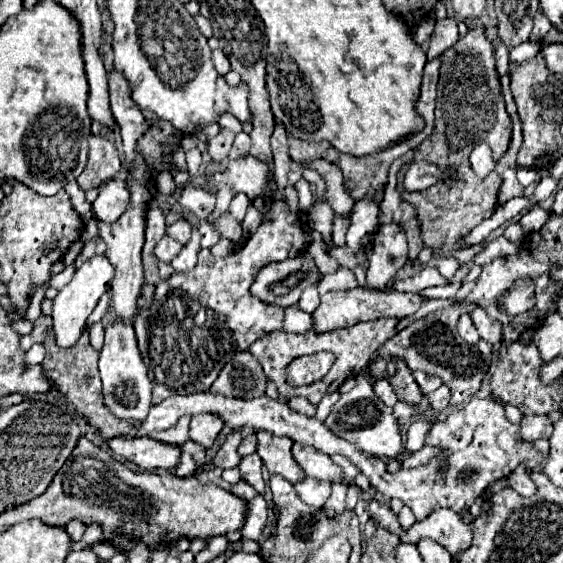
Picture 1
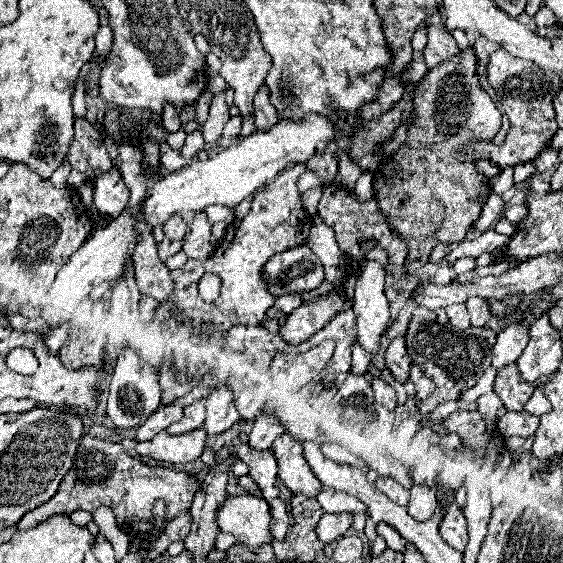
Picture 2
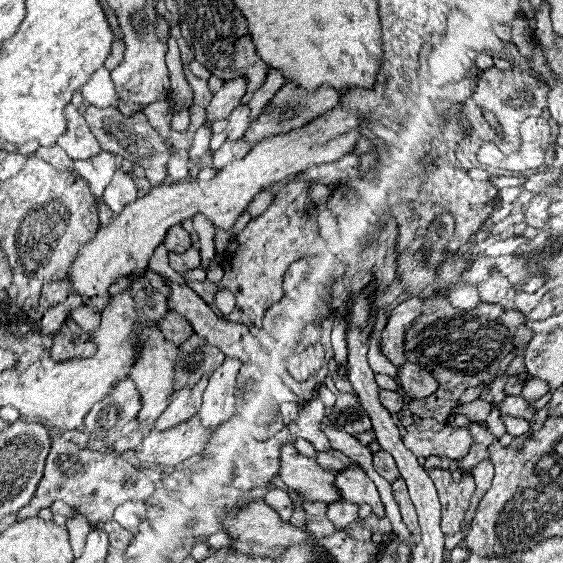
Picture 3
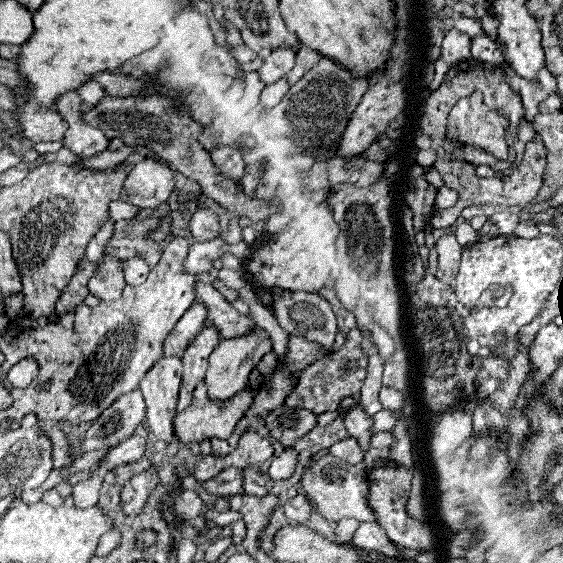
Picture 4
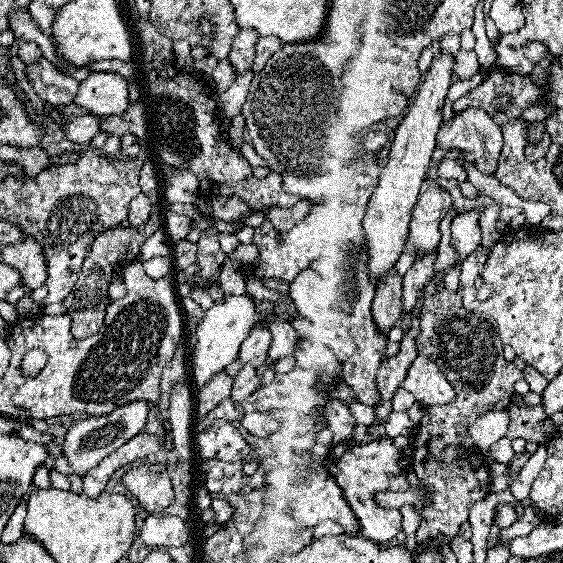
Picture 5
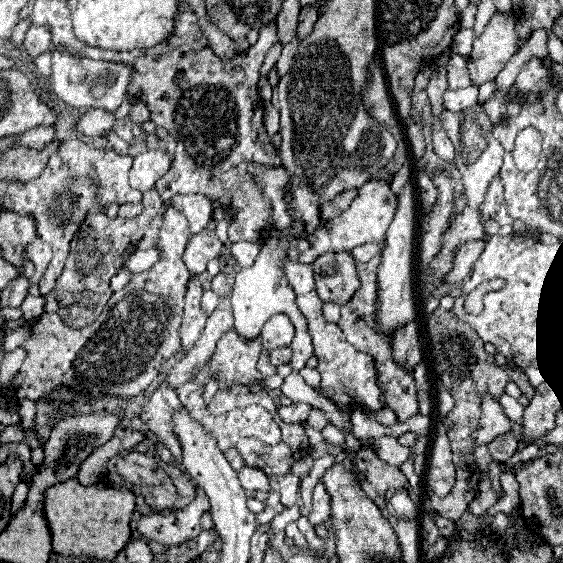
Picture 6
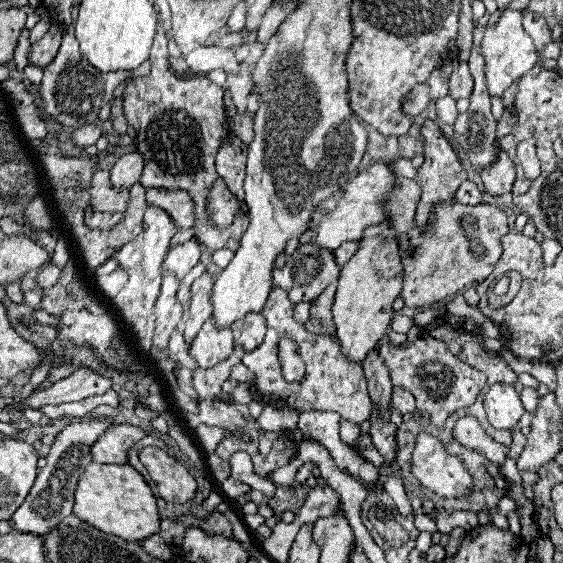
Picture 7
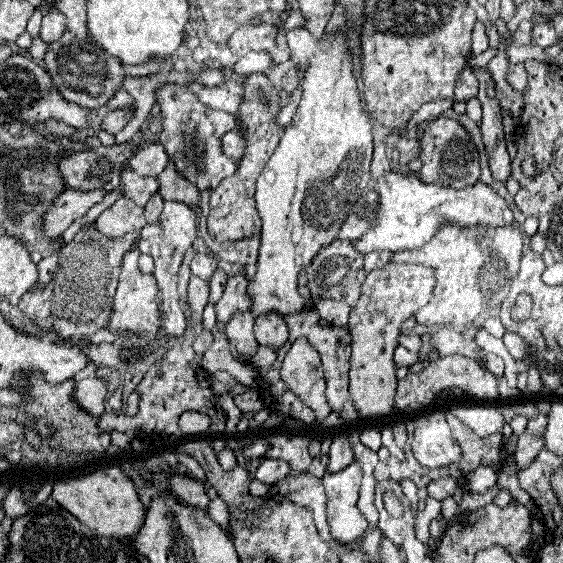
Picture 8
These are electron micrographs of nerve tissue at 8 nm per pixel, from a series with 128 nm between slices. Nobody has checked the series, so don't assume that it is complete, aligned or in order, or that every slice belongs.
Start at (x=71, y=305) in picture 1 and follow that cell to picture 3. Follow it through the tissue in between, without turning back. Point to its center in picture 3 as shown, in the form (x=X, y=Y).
(x=410, y=3)

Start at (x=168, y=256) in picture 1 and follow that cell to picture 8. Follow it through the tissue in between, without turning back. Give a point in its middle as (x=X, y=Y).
(x=205, y=266)

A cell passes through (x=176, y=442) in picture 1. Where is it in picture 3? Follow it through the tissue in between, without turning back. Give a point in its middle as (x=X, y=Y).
(x=185, y=405)

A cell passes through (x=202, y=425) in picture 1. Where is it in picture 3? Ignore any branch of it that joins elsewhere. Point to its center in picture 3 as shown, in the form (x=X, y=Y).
(x=220, y=391)

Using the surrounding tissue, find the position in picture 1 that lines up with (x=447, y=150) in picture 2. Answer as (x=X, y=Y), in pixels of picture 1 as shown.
(x=456, y=153)

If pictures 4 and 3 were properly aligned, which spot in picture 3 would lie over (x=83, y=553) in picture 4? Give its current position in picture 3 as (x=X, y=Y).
(x=71, y=559)

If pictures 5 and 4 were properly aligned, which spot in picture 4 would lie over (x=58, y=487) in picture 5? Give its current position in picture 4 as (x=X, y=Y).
(x=46, y=485)

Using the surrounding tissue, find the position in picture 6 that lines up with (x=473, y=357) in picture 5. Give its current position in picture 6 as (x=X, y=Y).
(x=457, y=364)

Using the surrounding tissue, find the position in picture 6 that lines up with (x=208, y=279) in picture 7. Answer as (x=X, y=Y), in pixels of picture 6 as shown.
(x=232, y=272)

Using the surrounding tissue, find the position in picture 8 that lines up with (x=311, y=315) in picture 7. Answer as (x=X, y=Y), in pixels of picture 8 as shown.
(x=327, y=332)

